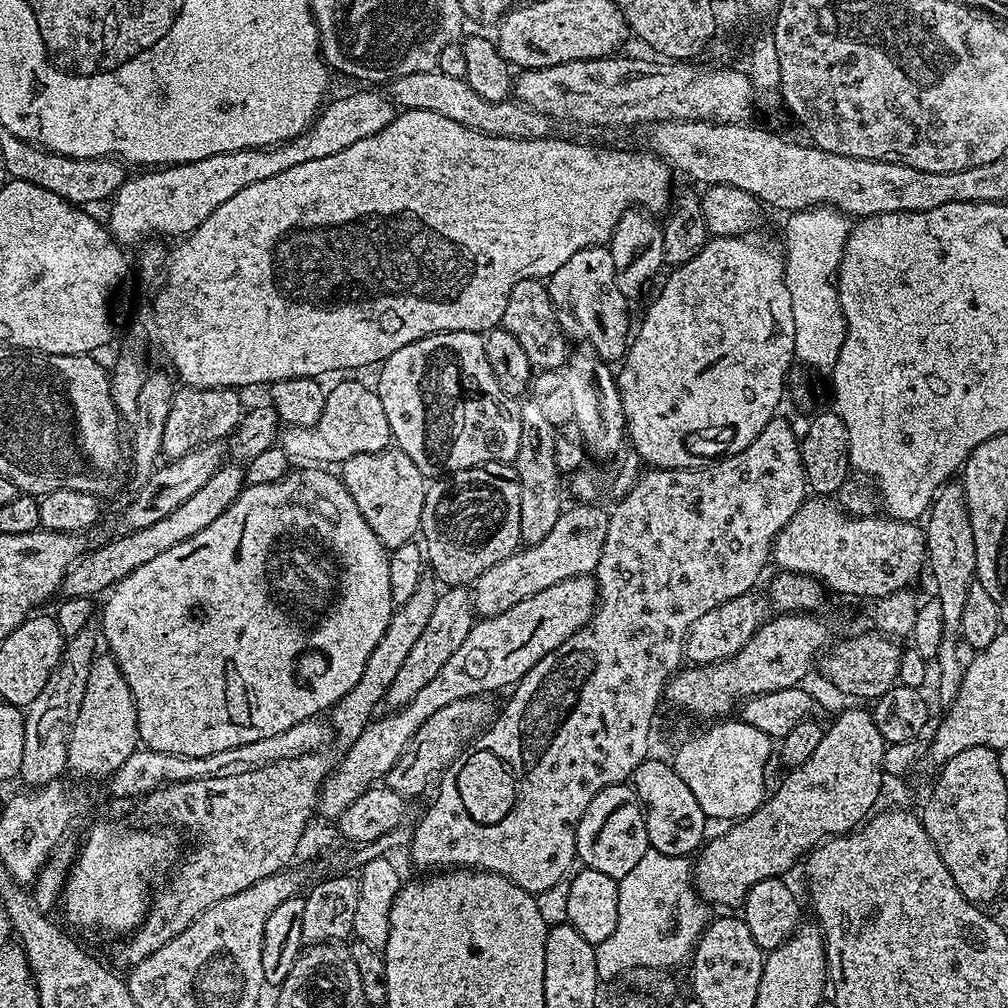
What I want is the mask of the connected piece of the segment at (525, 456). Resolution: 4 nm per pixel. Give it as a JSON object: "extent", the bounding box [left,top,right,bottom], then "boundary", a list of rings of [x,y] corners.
{"extent":[514,398,562,546],"boundary":[[[530,398],[520,404],[522,418],[522,438],[518,442],[518,454],[514,467],[518,474],[518,482],[522,486],[522,518],[520,519],[521,545],[531,546],[542,542],[550,530],[554,530],[554,522],[558,522],[562,505],[560,505],[560,479],[562,473],[558,462],[554,462],[554,425],[541,414],[536,403]]]}

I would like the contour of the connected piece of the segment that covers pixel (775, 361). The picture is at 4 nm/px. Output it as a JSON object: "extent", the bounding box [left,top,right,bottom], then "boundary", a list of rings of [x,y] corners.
{"extent":[616,235,796,468],"boundary":[[[756,235],[718,236],[709,239],[707,246],[698,250],[698,254],[690,258],[690,262],[675,265],[669,271],[672,273],[665,278],[660,293],[653,298],[652,305],[645,310],[640,329],[637,332],[635,329],[631,337],[628,351],[619,365],[621,368],[618,368],[616,385],[620,388],[624,407],[627,439],[636,447],[635,455],[641,461],[644,459],[652,468],[701,468],[711,461],[738,454],[746,450],[746,446],[750,446],[750,442],[754,442],[754,438],[758,438],[758,434],[762,434],[765,426],[779,413],[776,411],[780,408],[780,399],[786,396],[786,385],[789,383],[788,371],[796,360],[794,309],[790,306],[790,290],[786,290],[784,281],[784,257],[781,245],[771,244],[770,241]]]}

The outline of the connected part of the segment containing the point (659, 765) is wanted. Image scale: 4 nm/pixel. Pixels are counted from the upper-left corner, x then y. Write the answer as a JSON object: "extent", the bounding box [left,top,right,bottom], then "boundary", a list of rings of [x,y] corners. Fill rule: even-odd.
{"extent":[630,758,706,858],"boundary":[[[655,758],[643,760],[633,770],[630,783],[636,789],[636,796],[640,799],[640,806],[644,810],[646,834],[652,850],[660,851],[664,855],[688,858],[705,843],[706,817],[702,807],[698,806],[693,791],[686,786],[667,759],[666,761]]]}

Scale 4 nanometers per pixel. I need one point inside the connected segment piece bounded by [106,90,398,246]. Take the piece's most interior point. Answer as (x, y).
(174, 200)

